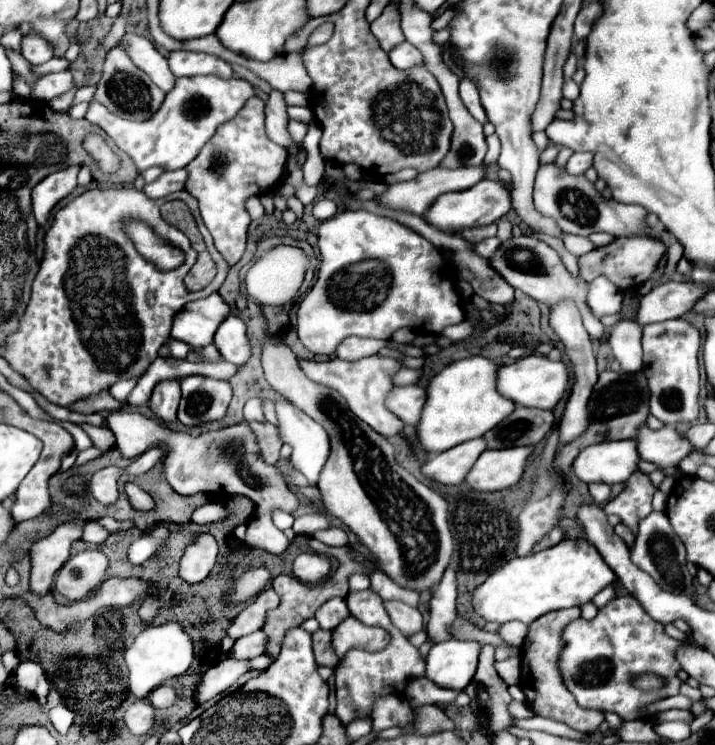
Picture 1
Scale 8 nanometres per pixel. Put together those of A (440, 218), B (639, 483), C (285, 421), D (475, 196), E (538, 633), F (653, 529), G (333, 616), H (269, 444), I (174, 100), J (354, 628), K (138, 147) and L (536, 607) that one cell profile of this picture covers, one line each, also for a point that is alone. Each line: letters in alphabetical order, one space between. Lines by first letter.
A D
B
C
E
F
G
H
I K
J
L

